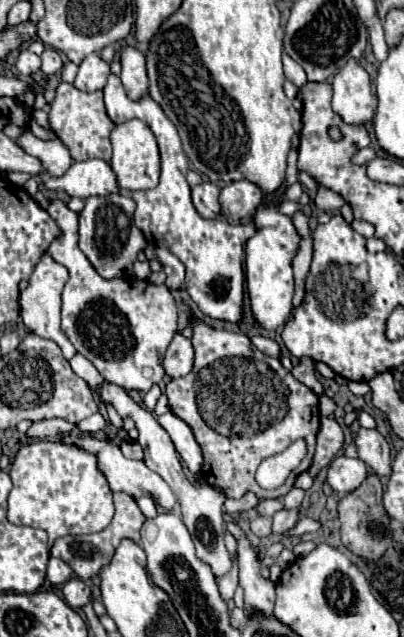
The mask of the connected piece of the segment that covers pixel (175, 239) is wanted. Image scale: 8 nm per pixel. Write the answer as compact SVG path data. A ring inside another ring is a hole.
M110 75L108 83L104 87L104 101L108 117L120 125L130 119L142 119L154 133L158 147L160 147L160 159L162 159L162 173L160 183L154 189L148 191L134 191L132 199L136 203L134 211L134 223L142 231L143 225L148 225L148 231L152 233L154 243L160 247L168 247L170 253L174 253L186 267L186 281L184 289L192 297L192 301L198 305L198 309L212 317L212 319L224 319L230 323L240 321L242 317L242 304L244 294L244 239L248 231L246 227L252 225L230 225L222 223L218 219L204 219L198 215L198 211L192 205L190 199L190 185L186 183L188 173L188 157L182 149L180 137L172 121L164 115L160 105L150 97L150 93L144 93L138 101L130 99L122 87L122 81L118 75Z

